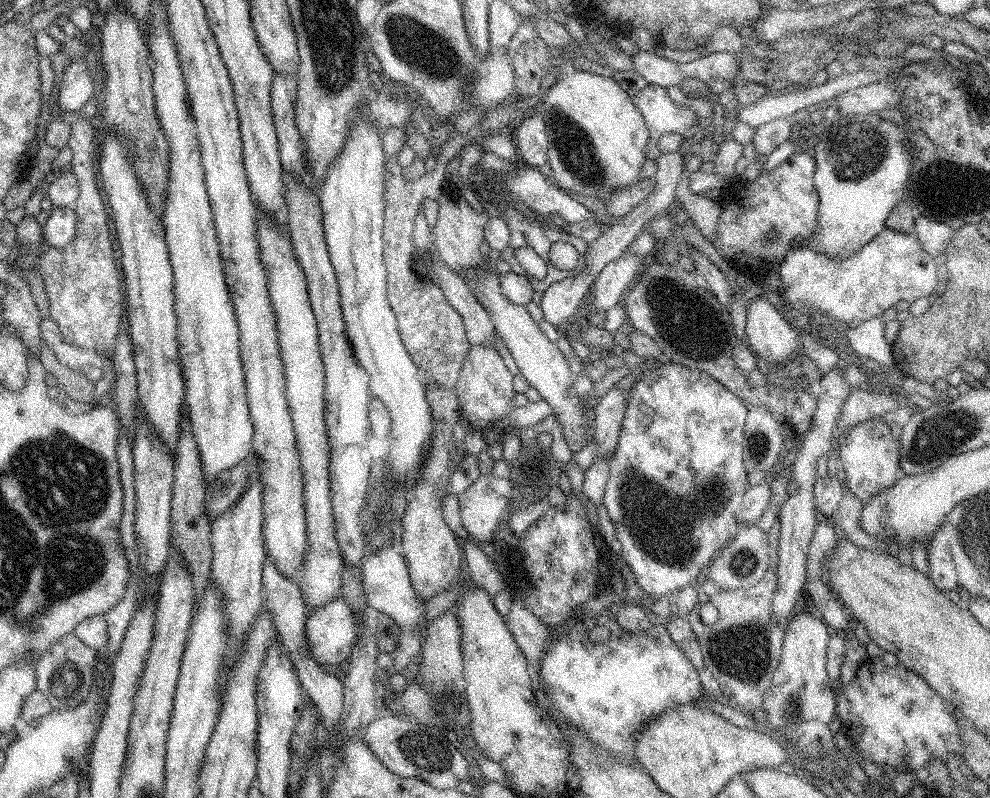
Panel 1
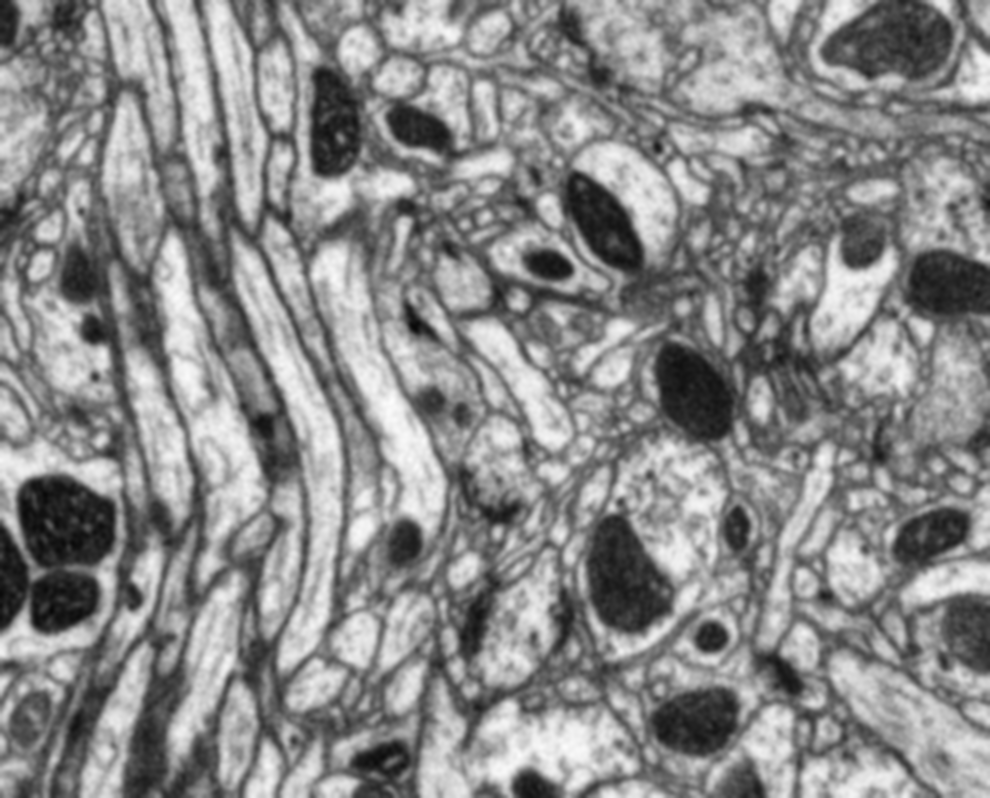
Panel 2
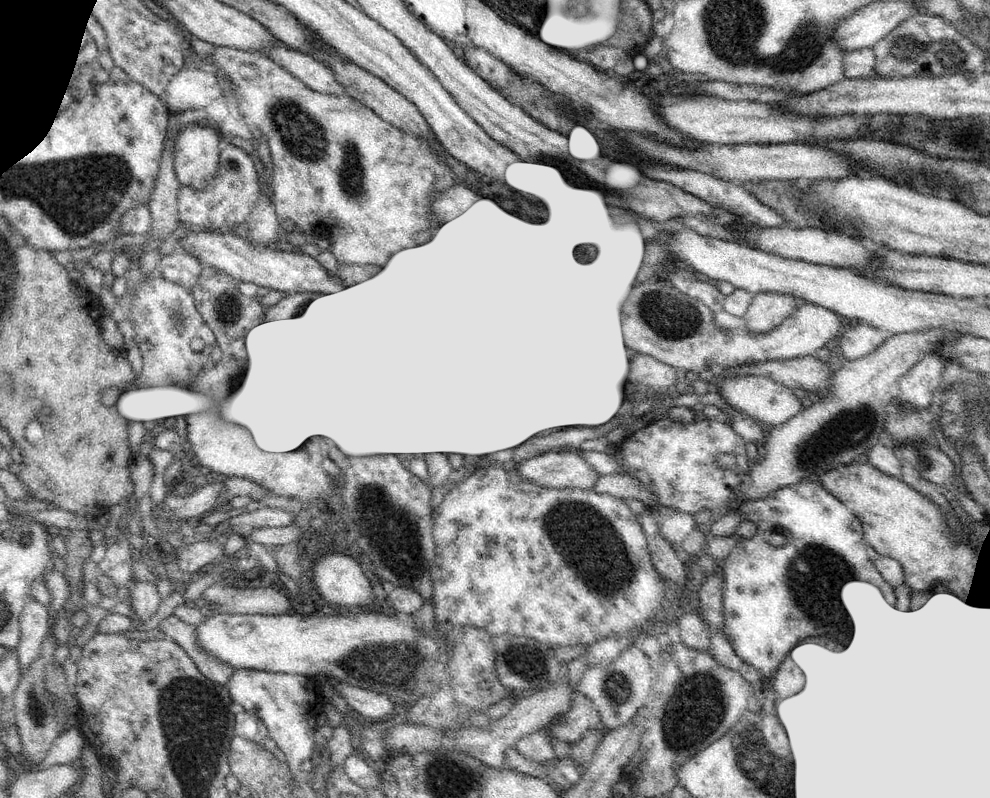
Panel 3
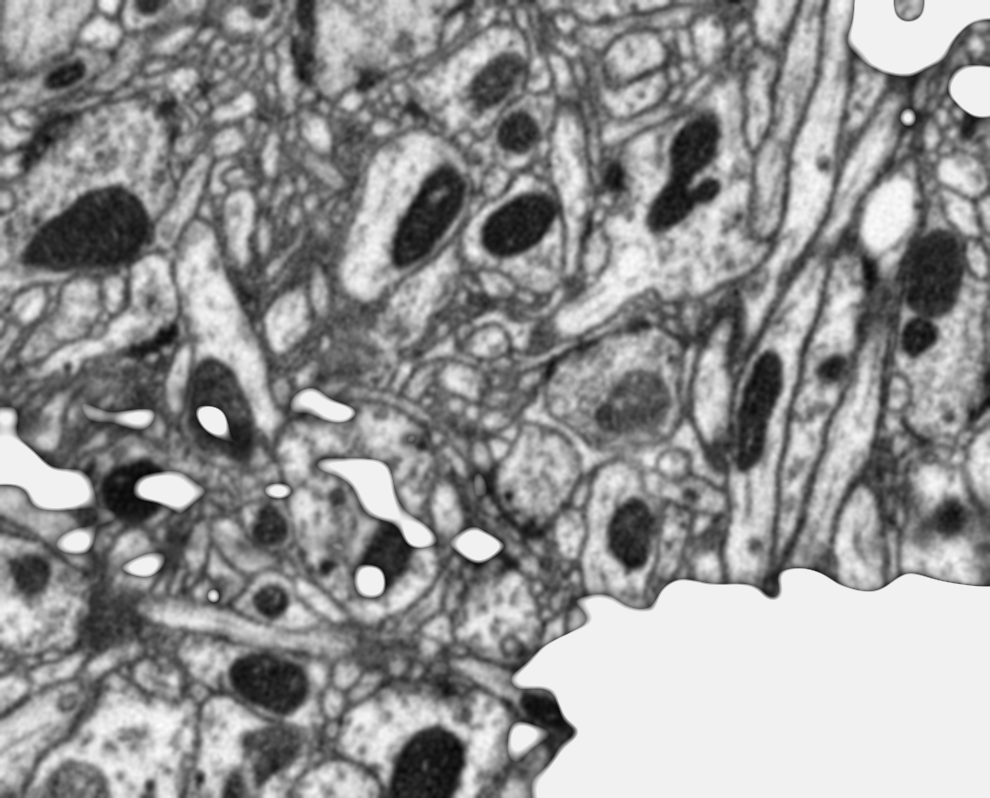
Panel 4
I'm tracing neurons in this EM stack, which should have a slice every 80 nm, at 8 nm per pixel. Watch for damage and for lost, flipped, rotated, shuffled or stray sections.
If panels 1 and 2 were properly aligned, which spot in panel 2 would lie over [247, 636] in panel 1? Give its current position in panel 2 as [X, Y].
[217, 684]

